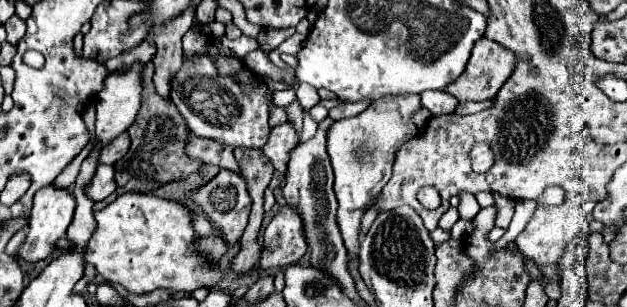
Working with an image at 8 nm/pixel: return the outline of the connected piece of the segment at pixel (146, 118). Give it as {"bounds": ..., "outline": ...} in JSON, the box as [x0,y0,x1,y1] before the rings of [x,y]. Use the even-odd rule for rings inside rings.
{"bounds":[115,63,201,195],"outline":[[[147,63],[143,69],[143,101],[135,123],[129,127],[131,135],[131,149],[129,153],[115,163],[115,179],[117,179],[117,195],[123,193],[145,193],[161,187],[167,181],[183,179],[189,173],[197,171],[201,161],[189,159],[185,155],[185,137],[187,125],[177,107],[171,101],[161,99],[155,93],[151,83],[153,77],[153,63]]]}

